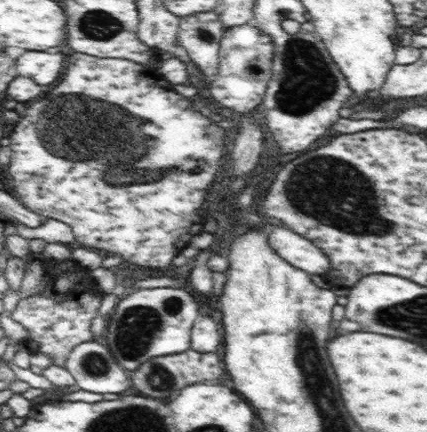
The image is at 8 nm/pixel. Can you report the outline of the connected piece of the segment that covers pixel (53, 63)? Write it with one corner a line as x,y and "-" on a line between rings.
25,51
16,60
18,75
32,79
40,85
56,83
60,73
64,70
64,57
60,53
48,53
45,51

